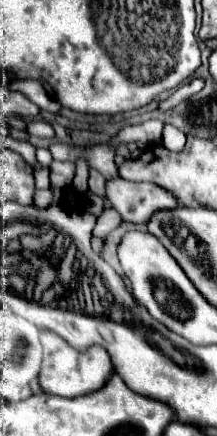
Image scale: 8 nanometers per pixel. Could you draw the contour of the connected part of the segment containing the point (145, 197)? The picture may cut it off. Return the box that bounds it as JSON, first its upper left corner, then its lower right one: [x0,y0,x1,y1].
[106,175,178,223]

